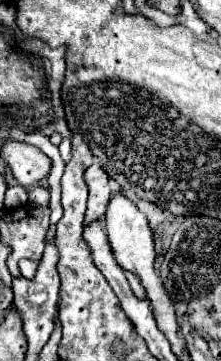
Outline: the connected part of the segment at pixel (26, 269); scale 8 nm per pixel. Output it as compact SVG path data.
M22 259L18 263L21 275L26 279L33 279L37 271L37 262L29 259Z

